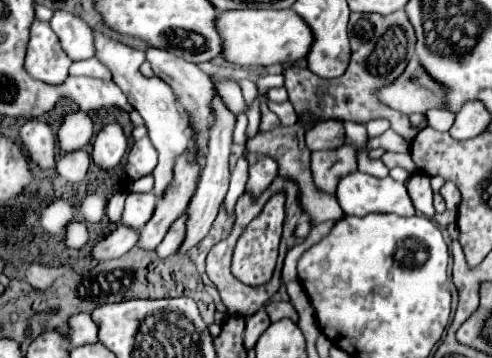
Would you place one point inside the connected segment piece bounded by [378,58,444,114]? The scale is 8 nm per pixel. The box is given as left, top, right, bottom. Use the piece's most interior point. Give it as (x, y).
(414, 90)

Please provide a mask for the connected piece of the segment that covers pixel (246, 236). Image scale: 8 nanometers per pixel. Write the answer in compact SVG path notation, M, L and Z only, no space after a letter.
M276 194L266 202L262 214L250 222L250 226L244 230L244 234L240 236L240 240L234 248L232 274L236 274L238 280L242 280L244 284L250 284L250 286L258 286L272 278L276 258L278 258L278 242L282 236L282 222L284 222L284 196Z

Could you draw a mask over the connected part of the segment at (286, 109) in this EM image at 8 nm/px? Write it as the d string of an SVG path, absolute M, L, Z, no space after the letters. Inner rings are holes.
M289 100L283 103L269 102L268 106L269 109L278 116L281 125L291 126L298 121L296 112Z

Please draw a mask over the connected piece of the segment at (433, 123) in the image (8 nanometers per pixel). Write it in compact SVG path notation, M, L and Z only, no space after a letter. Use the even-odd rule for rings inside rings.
M430 109L426 112L428 126L439 132L448 132L455 120L455 114L447 110Z

